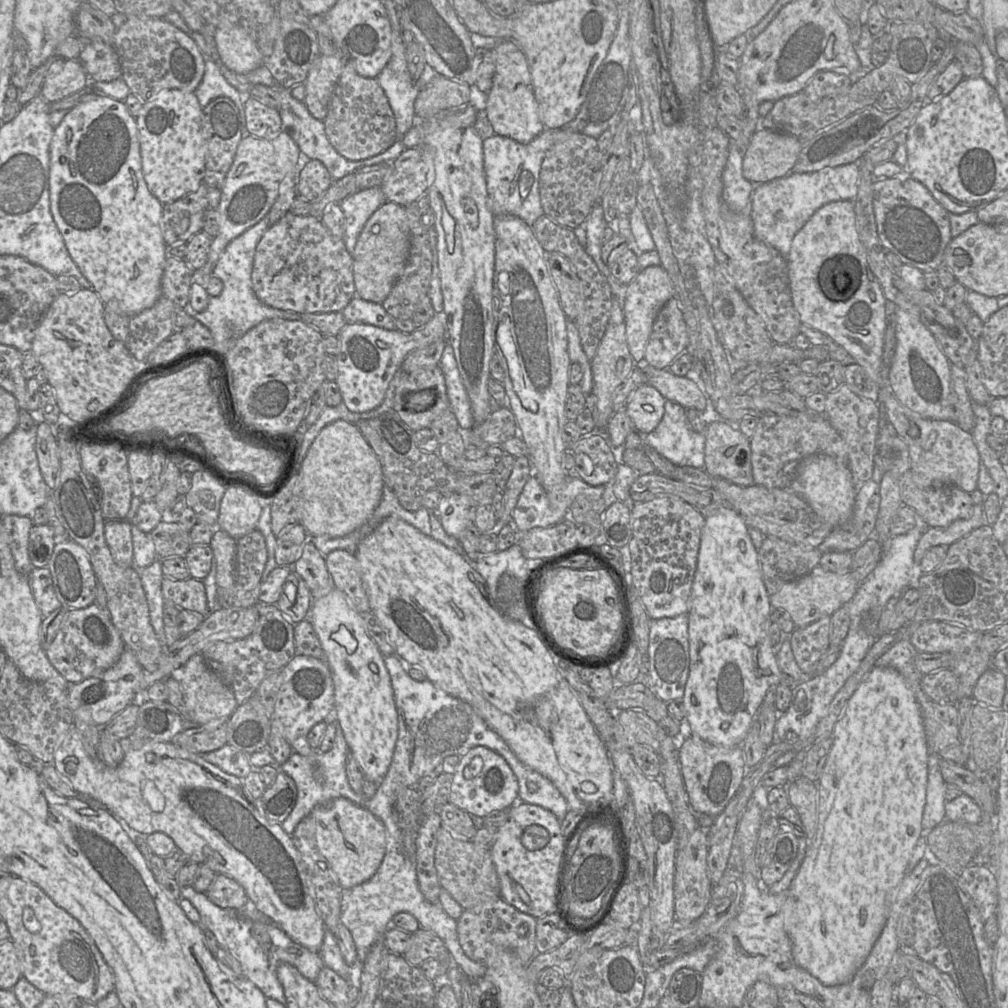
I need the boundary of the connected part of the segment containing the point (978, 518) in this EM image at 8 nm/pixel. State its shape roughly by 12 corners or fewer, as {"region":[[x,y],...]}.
{"region":[[983,505],[947,527],[928,527],[915,549],[919,566],[930,548],[948,547],[986,523]]}

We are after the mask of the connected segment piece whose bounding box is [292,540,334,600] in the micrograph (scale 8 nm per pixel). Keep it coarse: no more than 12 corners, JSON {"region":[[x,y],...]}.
{"region":[[312,541],[304,544],[292,569],[313,600],[334,588],[325,556]]}

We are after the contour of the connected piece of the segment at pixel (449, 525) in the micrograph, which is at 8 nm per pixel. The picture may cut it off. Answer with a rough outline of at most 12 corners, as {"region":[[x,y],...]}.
{"region":[[442,496],[438,511],[445,532],[457,539],[473,520],[470,500]]}

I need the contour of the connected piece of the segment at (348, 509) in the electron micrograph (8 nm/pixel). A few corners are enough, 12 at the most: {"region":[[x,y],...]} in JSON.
{"region":[[356,424],[324,427],[300,468],[300,523],[343,537],[378,506]]}

